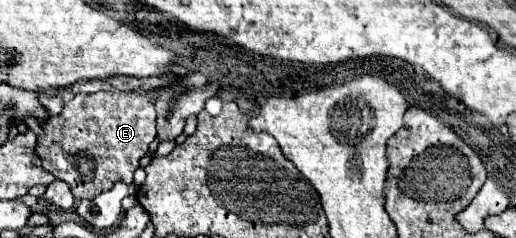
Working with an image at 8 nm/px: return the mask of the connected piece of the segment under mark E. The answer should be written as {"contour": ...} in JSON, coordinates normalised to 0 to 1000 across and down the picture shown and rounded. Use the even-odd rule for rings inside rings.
{"contour":[[[188,387],[188,395],[149,395],[134,412],[126,462],[110,487],[95,487],[87,521],[79,521],[83,563],[72,580],[68,647],[79,664],[79,689],[95,731],[110,756],[134,773],[141,824],[149,840],[184,832],[188,815],[211,798],[219,765],[242,756],[258,765],[258,723],[269,706],[269,672],[285,647],[289,605],[300,588],[300,445],[297,412],[281,387]]]}

